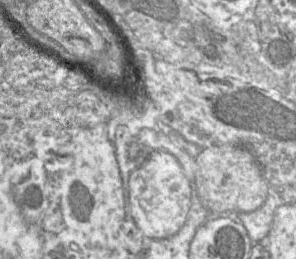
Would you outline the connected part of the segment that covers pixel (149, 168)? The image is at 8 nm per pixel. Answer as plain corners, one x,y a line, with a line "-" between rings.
153,150
142,164
131,172
129,197
133,221
145,239
165,239
184,226
191,206
191,187
173,155
164,150

